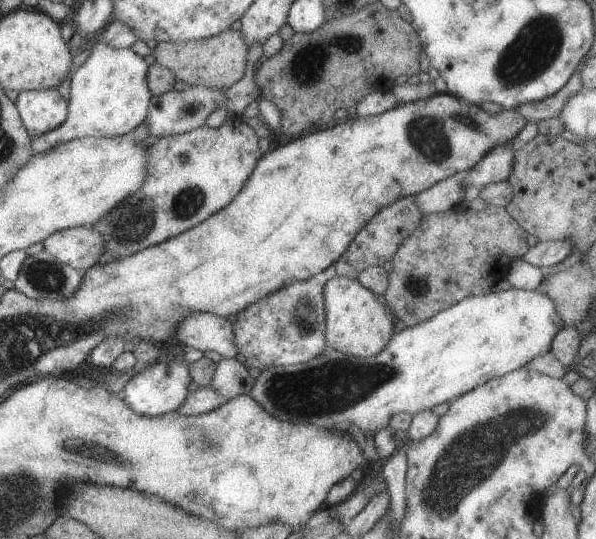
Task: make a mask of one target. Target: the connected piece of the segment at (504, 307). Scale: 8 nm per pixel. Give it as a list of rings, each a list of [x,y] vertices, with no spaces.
[[[513,288],[484,296],[469,296],[423,323],[394,333],[378,355],[353,357],[328,347],[320,356],[305,363],[265,368],[249,395],[270,416],[281,421],[346,433],[350,424],[356,424],[365,433],[376,434],[389,426],[395,414],[414,415],[443,402],[454,401],[473,388],[486,384],[489,379],[500,378],[524,367],[535,356],[551,350],[554,337],[565,325],[552,299],[540,291]]]

